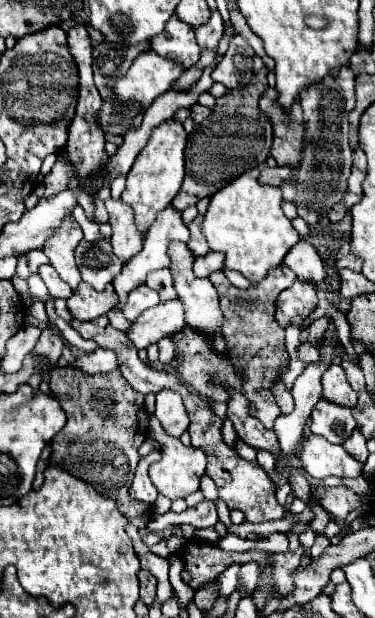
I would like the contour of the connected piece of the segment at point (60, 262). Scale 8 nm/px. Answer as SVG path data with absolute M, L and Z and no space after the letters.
M67 214L61 226L55 228L53 236L43 246L43 252L51 260L53 268L73 290L77 290L77 286L81 284L81 276L79 276L75 256L73 256L73 250L81 240L83 240L81 226L75 222L71 214Z

